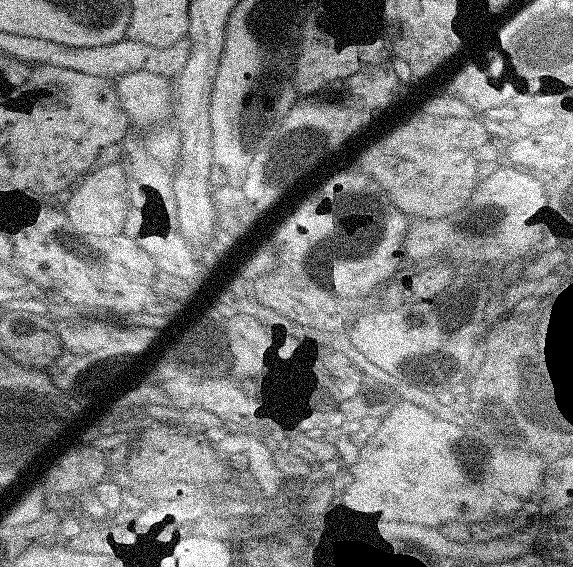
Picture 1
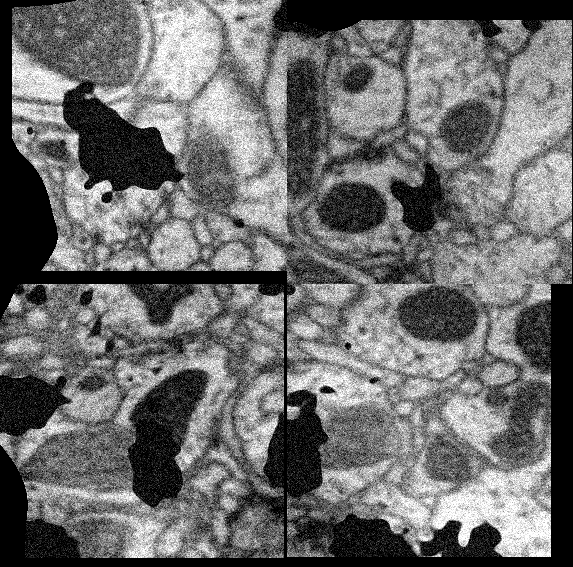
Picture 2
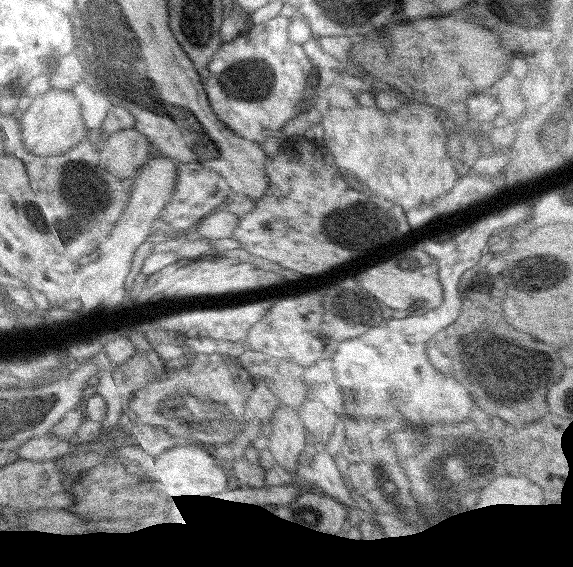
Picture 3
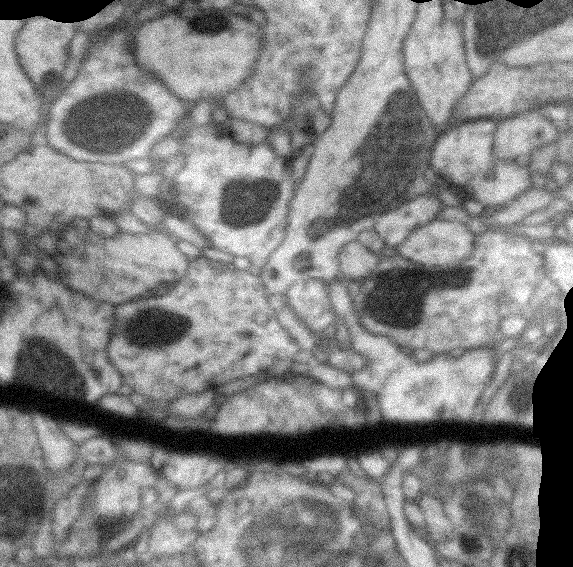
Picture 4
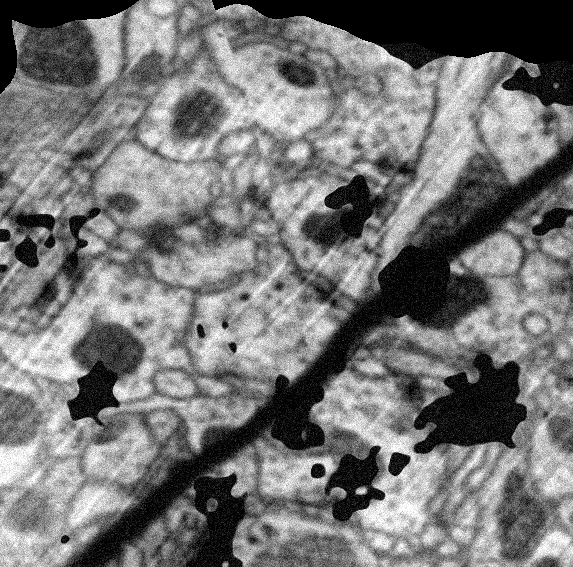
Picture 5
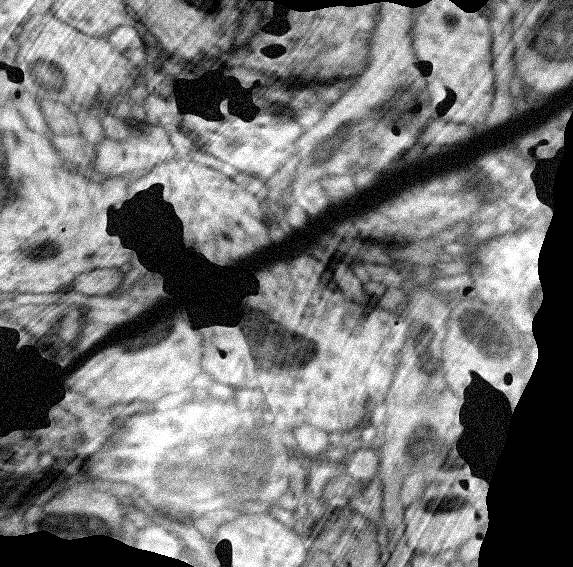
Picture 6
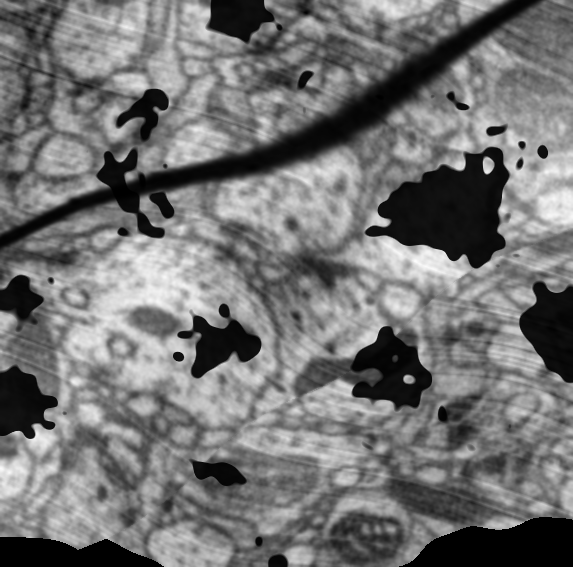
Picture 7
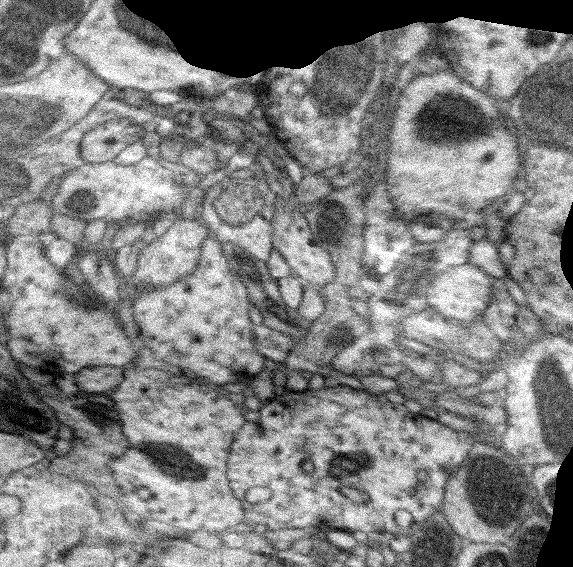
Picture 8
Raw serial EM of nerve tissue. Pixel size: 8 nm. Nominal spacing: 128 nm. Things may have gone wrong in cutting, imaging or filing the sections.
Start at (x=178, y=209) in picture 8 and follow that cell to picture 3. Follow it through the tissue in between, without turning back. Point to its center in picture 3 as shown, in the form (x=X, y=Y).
(x=435, y=60)

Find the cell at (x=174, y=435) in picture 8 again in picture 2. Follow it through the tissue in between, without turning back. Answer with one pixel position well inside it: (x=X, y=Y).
(x=381, y=498)

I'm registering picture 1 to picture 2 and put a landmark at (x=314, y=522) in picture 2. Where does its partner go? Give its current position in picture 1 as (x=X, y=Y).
(x=251, y=457)

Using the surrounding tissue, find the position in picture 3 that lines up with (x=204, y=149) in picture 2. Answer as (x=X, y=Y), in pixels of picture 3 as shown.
(x=107, y=29)

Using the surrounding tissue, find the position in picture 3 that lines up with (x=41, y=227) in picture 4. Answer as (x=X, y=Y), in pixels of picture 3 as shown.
(x=450, y=126)

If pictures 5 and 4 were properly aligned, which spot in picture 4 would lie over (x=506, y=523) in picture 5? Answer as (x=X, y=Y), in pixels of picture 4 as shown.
(x=461, y=453)

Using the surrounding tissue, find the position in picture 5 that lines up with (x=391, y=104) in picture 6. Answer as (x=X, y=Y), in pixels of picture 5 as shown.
(x=462, y=201)

